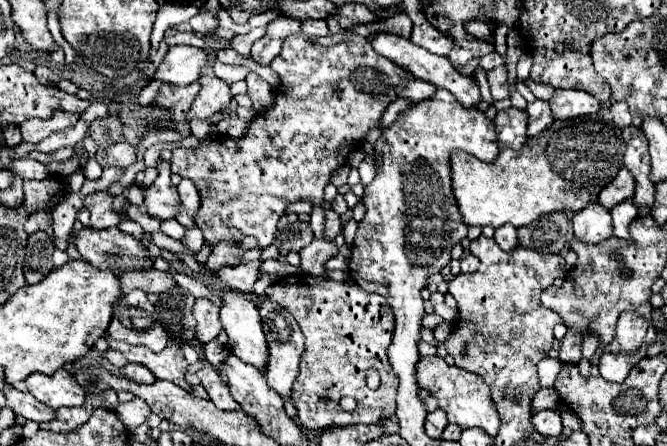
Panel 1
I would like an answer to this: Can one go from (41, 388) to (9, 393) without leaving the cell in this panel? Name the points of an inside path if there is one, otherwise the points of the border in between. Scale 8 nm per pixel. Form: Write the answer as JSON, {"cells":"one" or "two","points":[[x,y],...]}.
{"cells":"two","points":[[27,391],[30,391],[40,402],[44,402],[44,404],[51,406],[55,411]]}

